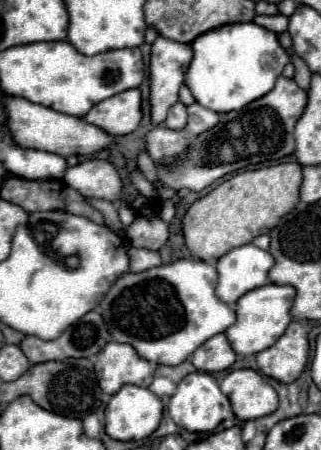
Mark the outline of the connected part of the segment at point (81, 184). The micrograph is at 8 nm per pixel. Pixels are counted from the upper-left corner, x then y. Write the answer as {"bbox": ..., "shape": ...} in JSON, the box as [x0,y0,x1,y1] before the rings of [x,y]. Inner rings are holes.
{"bbox":[63,159,123,201],"shape":[[[87,159],[73,167],[67,167],[63,181],[83,197],[119,201],[123,191],[123,183],[115,167],[103,159]]]}

